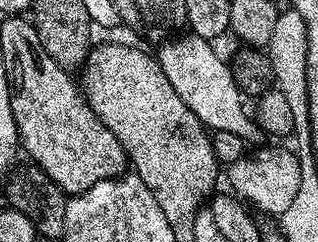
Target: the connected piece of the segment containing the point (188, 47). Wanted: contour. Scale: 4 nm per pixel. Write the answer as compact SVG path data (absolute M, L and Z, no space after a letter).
M183 32L167 41L157 53L157 61L167 80L174 87L179 98L199 118L208 131L230 131L243 138L250 147L262 147L267 140L256 119L247 114L243 102L245 98L234 80L232 67L215 52L210 41L190 32Z

